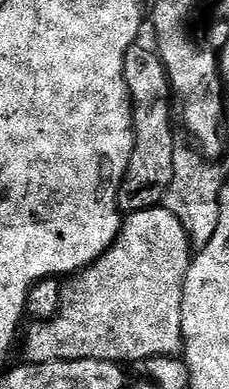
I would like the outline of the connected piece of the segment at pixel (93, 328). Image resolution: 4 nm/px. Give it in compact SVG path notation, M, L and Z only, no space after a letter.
M156 207L126 214L119 226L119 238L89 268L62 282L58 315L51 321L32 324L32 329L22 334L22 360L40 365L81 359L145 363L154 357L178 358L183 352L183 288L192 260L191 240L173 211Z

